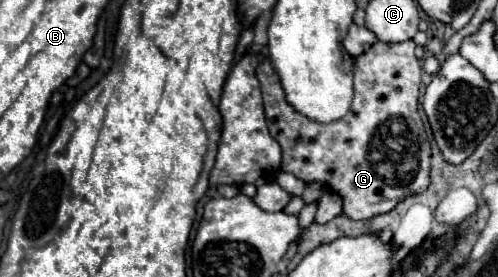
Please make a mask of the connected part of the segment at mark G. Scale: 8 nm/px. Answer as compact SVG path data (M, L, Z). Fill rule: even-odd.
M413 40L395 44L375 42L367 52L355 58L355 100L351 104L351 112L331 124L311 122L305 116L299 116L285 102L285 92L269 60L263 60L263 64L259 64L257 80L263 92L269 132L283 150L281 170L291 172L305 182L319 180L339 192L343 196L343 214L351 216L351 220L367 220L371 216L385 214L393 210L395 204L403 198L427 190L431 172L431 144L427 140L425 126L417 110L421 88L421 62L415 56Z

